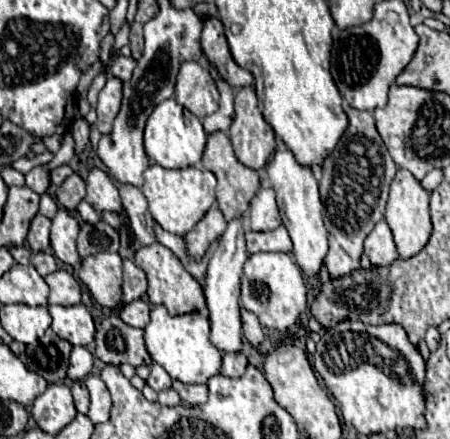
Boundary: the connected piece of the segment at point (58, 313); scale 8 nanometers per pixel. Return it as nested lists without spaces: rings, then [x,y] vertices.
[[[85,304],[75,306],[49,306],[53,318],[53,332],[73,346],[87,346],[95,338],[95,324]]]

